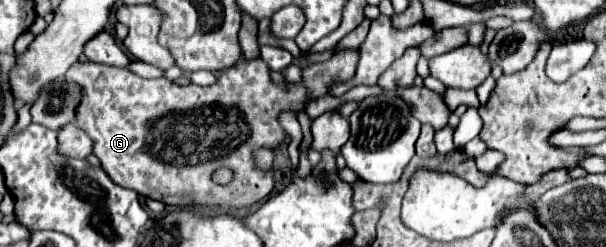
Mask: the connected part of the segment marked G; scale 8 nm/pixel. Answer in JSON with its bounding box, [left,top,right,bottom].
[58,50,358,210]

